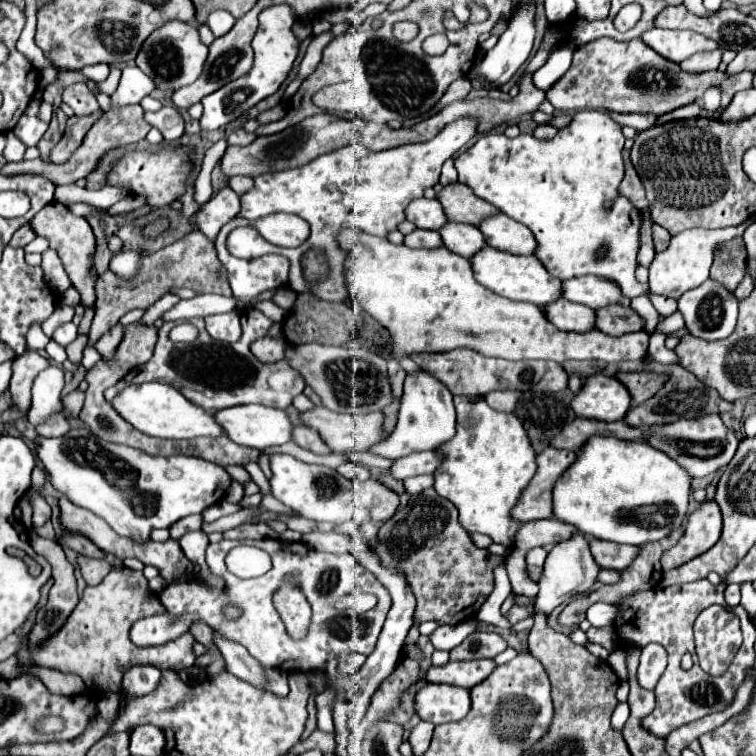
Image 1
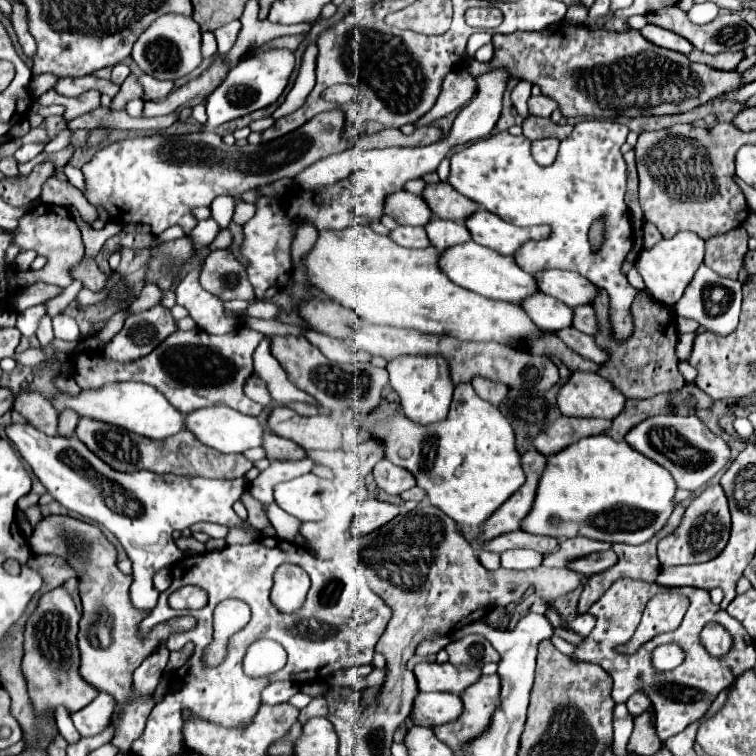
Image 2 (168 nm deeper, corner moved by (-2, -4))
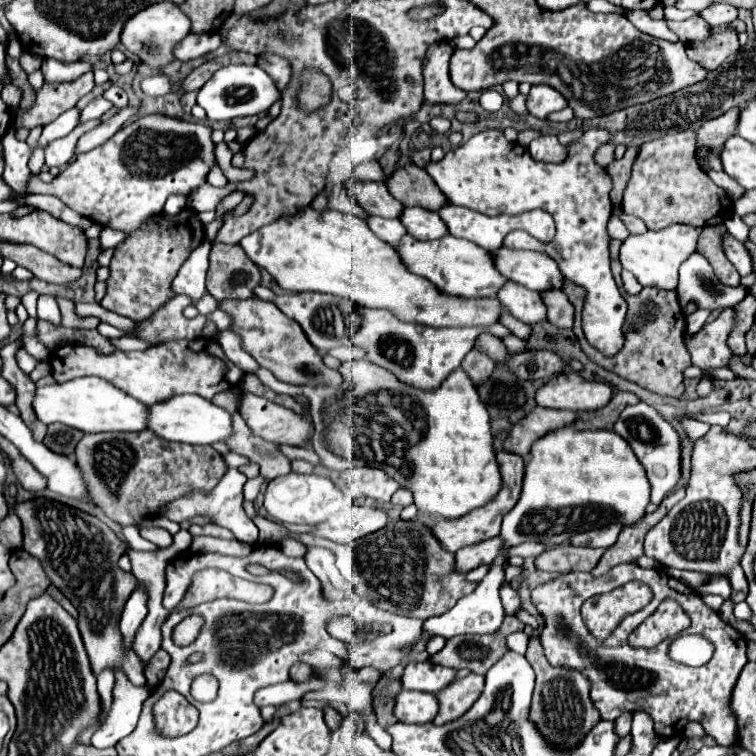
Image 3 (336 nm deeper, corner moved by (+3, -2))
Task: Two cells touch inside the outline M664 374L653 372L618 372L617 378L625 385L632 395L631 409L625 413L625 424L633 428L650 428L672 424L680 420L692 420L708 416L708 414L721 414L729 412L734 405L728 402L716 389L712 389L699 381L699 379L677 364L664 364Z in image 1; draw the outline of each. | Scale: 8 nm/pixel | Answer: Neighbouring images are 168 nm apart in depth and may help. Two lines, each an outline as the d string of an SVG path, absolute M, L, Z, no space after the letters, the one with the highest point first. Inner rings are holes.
M678 363L664 364L663 373L667 375L664 387L648 401L644 401L638 406L631 406L628 413L625 413L625 419L623 420L625 424L633 425L633 428L659 427L680 420L692 420L693 418L708 416L708 414L721 416L721 414L729 412L734 407L732 402L722 399L716 389L700 382L695 375L682 368Z
M618 372L617 378L632 395L631 406L638 406L654 397L667 381L667 375L653 372Z

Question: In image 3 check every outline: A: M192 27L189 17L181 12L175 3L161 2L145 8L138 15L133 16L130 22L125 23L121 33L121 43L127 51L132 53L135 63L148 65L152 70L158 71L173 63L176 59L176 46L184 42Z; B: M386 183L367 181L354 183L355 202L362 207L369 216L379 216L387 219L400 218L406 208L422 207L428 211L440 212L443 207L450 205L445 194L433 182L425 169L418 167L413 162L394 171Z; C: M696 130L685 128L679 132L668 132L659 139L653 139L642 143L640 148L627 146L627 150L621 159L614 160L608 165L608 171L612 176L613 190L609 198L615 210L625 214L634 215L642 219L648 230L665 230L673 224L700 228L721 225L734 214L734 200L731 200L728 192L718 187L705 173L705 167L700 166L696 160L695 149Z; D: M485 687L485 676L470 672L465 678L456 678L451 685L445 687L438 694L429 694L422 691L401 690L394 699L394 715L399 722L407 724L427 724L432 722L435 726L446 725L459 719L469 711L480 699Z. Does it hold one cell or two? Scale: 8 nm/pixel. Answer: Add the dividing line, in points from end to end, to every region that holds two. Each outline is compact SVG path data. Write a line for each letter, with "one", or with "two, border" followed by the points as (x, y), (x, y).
A: one
B: two, border (386, 183), (388, 190), (405, 208)
C: two, border (638, 148), (631, 166), (628, 183), (622, 193), (620, 208)
D: two, border (436, 694), (438, 708), (432, 721)

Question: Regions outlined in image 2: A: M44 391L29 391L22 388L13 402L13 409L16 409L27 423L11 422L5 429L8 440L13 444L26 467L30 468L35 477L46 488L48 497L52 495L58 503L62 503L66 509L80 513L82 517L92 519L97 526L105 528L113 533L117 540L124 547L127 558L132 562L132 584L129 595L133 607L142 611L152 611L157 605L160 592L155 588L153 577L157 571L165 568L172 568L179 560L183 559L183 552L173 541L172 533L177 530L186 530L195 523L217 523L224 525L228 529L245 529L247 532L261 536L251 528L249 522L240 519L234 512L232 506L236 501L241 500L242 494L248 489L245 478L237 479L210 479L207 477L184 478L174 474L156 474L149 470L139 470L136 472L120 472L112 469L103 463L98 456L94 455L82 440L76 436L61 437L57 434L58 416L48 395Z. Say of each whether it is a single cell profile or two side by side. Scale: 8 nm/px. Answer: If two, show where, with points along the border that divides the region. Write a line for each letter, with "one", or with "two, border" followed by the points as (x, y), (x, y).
A: two, border (27, 423), (33, 424), (50, 436), (56, 434)

